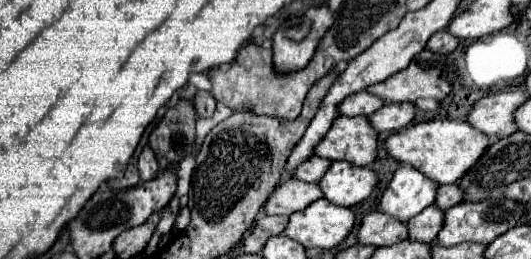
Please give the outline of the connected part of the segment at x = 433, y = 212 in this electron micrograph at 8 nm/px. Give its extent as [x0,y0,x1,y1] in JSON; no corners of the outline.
[408,205,444,243]

